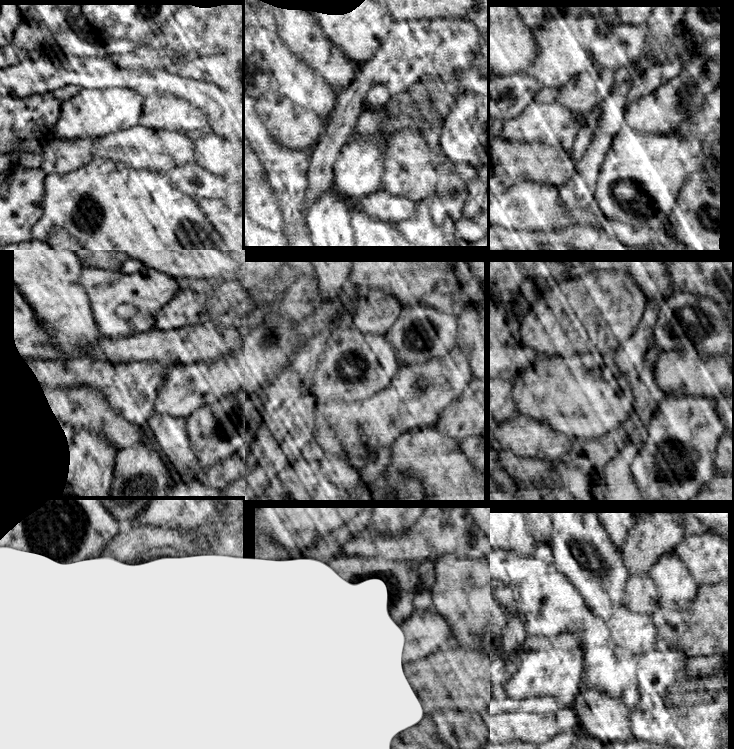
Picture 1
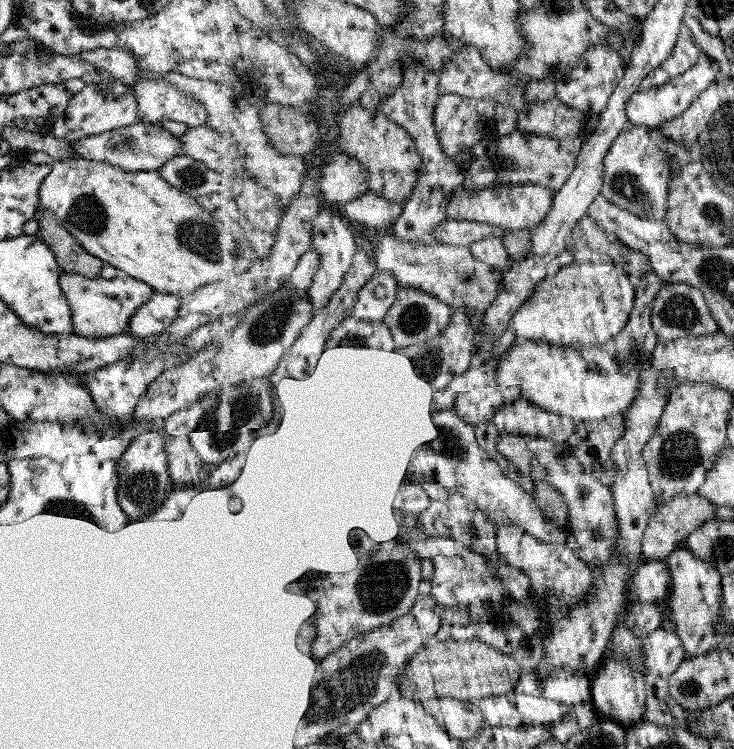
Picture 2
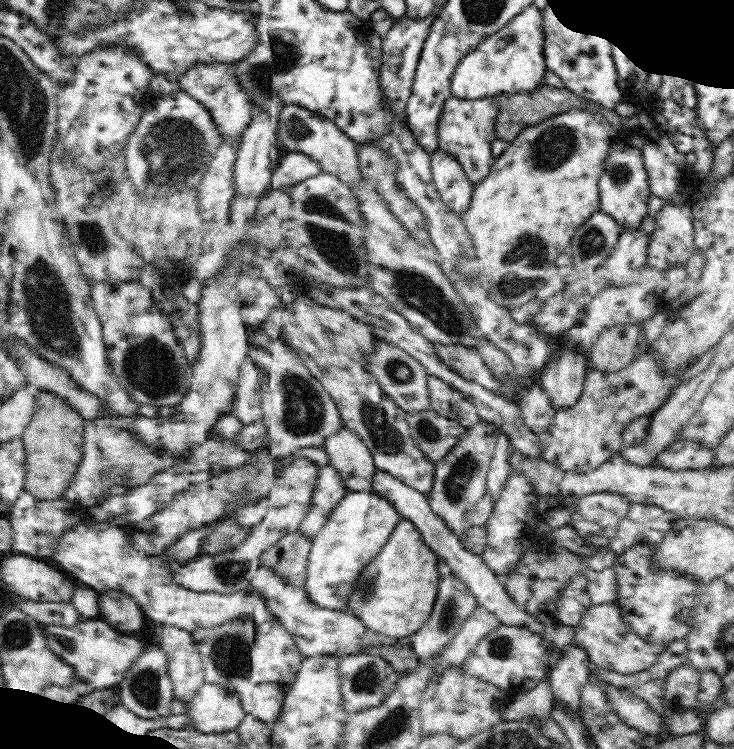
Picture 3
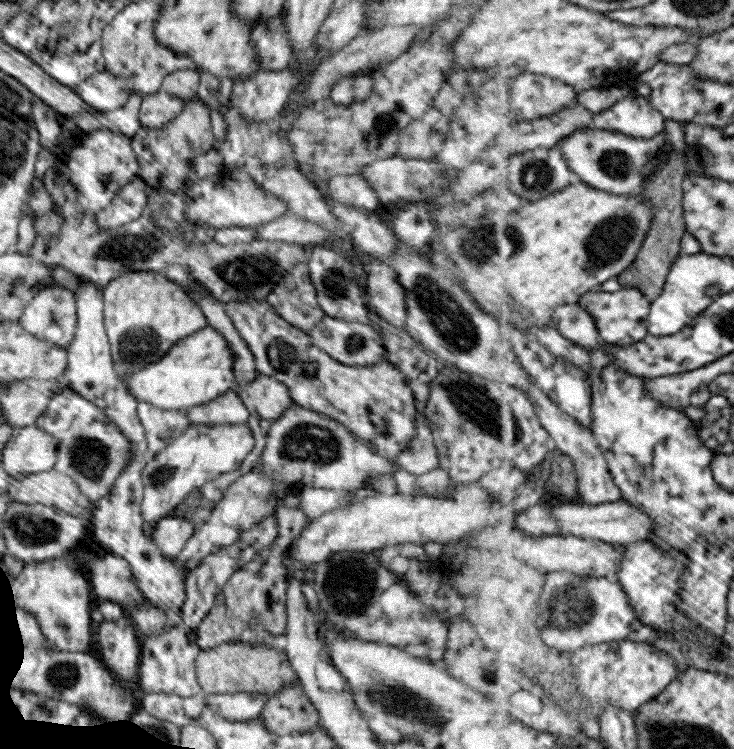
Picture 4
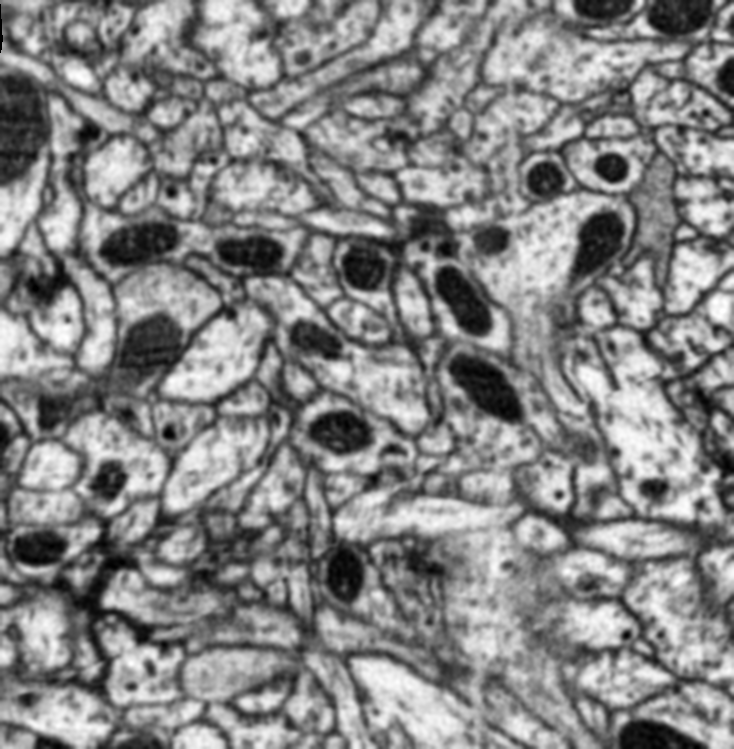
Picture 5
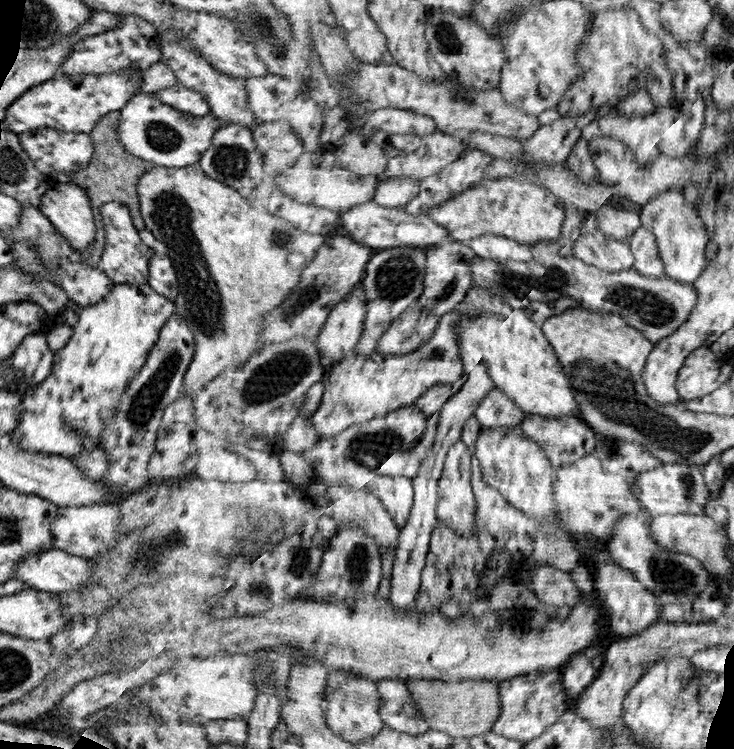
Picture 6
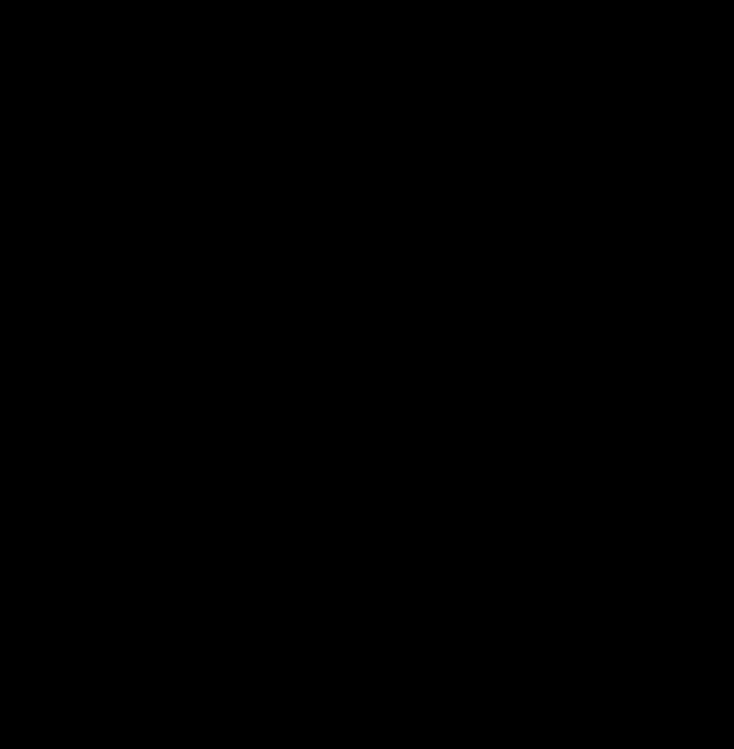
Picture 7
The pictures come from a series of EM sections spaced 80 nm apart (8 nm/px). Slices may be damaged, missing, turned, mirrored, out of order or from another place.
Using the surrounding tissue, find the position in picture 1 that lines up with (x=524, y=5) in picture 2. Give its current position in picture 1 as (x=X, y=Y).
(x=520, y=11)

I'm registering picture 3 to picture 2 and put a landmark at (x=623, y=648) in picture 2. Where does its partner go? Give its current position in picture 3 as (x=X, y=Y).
(x=62, y=584)

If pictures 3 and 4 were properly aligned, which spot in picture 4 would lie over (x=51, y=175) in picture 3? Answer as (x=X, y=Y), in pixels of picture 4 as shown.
(x=530, y=722)

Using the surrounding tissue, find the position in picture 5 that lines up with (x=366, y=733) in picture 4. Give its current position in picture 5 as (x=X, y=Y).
(x=365, y=730)

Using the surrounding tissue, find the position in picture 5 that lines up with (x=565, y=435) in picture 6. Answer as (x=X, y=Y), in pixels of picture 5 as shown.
(x=176, y=415)

